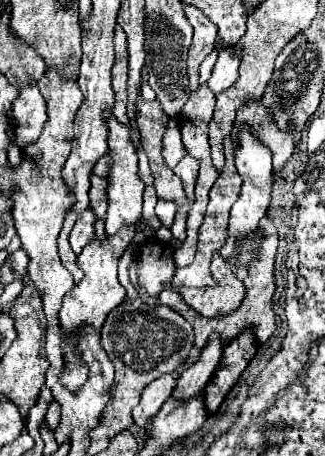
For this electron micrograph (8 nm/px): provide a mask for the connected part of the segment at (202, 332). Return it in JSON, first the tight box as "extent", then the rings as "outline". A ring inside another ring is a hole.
{"extent":[157,236,277,350],"outline":[[[267,236],[261,242],[261,250],[259,250],[257,258],[247,266],[247,272],[249,274],[243,280],[243,284],[247,288],[247,294],[243,298],[243,304],[233,314],[229,314],[229,318],[213,318],[213,320],[211,318],[201,318],[189,304],[185,304],[183,296],[179,292],[175,292],[175,290],[163,290],[157,296],[159,298],[159,304],[173,306],[173,310],[177,310],[185,320],[189,320],[193,324],[193,330],[195,330],[195,348],[197,350],[203,350],[207,346],[207,342],[209,342],[209,336],[215,334],[215,332],[221,336],[223,346],[227,346],[229,340],[235,340],[245,330],[253,330],[253,336],[255,336],[257,344],[263,344],[275,332],[275,312],[273,312],[273,294],[275,294],[273,262],[275,262],[275,252],[277,252],[277,236]]]}

